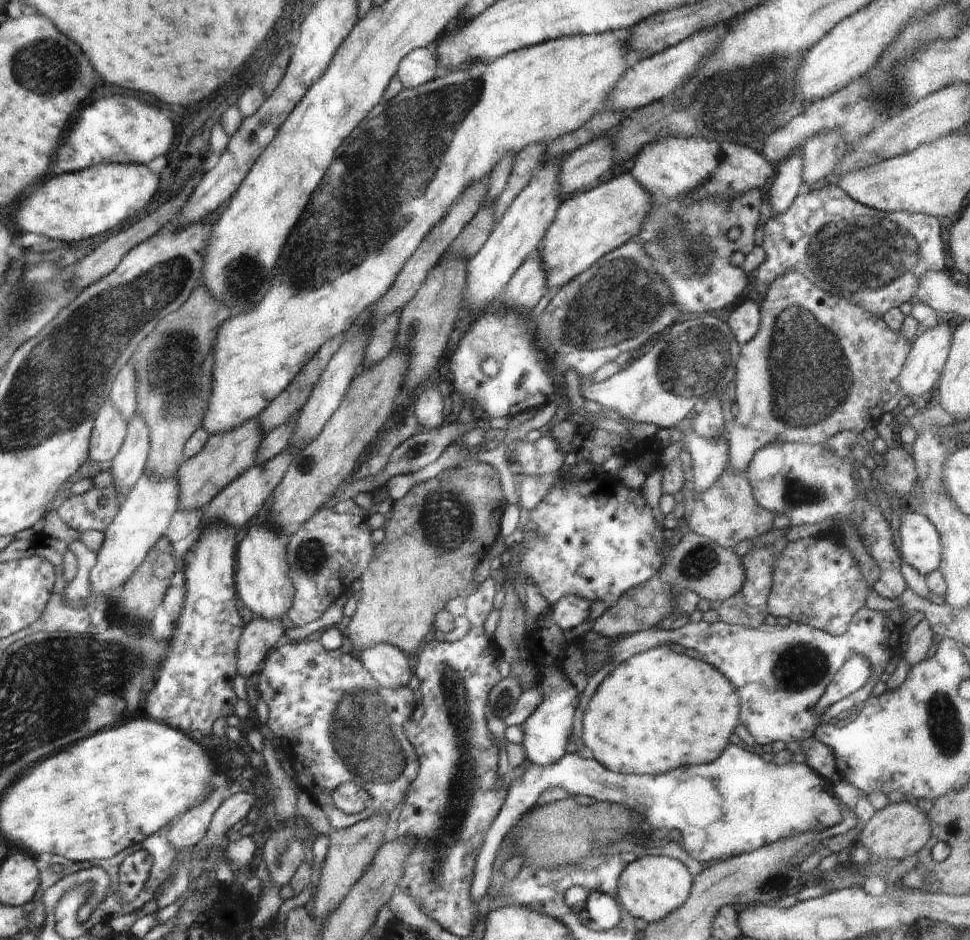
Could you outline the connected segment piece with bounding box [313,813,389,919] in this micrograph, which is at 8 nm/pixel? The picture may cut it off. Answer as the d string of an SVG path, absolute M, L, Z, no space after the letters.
M380 813L358 821L352 826L332 830L330 844L320 874L320 882L314 891L313 911L315 916L326 918L348 894L351 886L363 875L364 868L372 862L377 850L383 845L384 831L389 814Z

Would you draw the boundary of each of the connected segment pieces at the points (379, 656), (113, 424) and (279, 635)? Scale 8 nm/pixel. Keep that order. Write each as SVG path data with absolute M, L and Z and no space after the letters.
M390 643L367 646L356 655L366 670L385 687L406 686L414 674L407 654Z
M108 401L98 412L91 438L91 457L94 462L111 461L122 446L127 435L127 420Z
M254 617L245 625L237 646L237 674L242 675L244 678L254 679L254 672L262 667L266 655L284 641L286 629L281 620L260 617Z

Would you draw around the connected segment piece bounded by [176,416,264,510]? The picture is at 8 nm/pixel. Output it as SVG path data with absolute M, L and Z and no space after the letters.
M249 418L235 429L210 435L198 454L183 460L176 472L181 486L179 510L205 508L223 488L257 462L257 452L264 436L257 418Z

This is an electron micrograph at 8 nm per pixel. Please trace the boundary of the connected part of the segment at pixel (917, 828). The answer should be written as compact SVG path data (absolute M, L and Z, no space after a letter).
M909 801L889 803L884 808L878 809L875 814L860 824L858 829L858 843L863 845L874 859L902 861L906 856L912 856L928 842L931 837L931 824L927 813L922 811L918 805Z

